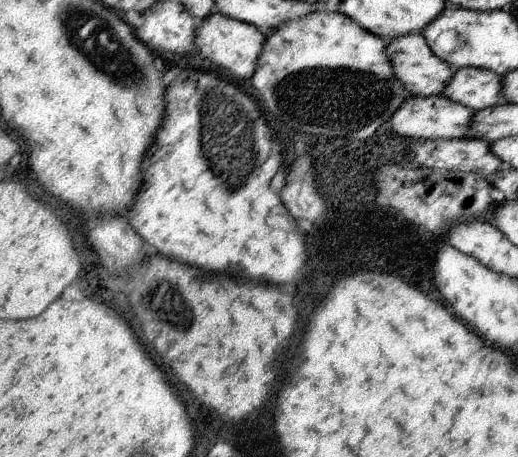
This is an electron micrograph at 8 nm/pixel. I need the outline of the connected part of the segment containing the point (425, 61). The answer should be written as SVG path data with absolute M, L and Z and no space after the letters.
M410 34L398 39L391 39L390 51L387 51L391 63L394 64L395 76L402 81L409 96L442 96L446 86L457 74L457 68L441 60L431 51L423 34Z

